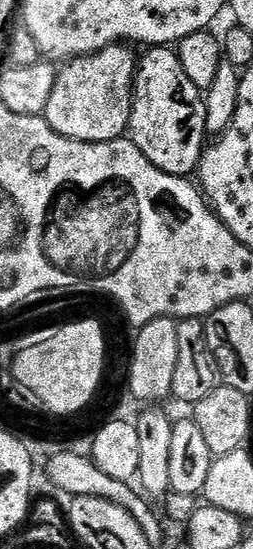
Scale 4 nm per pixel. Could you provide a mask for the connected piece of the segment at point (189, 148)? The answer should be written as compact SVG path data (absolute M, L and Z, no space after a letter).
M173 46L151 47L143 52L134 72L128 138L156 169L169 175L193 176L208 143L204 93L184 74Z

